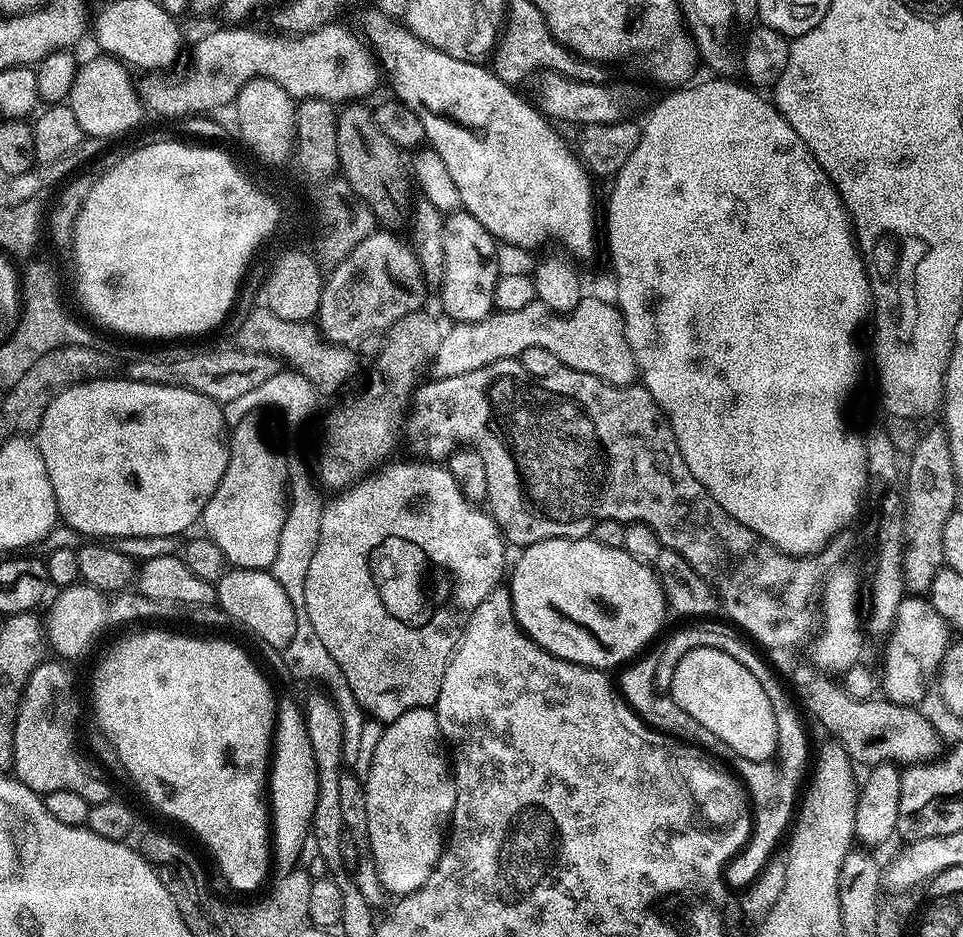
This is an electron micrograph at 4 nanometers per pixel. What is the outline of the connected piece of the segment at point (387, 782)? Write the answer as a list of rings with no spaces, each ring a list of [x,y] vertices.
[[[415,708],[406,714],[402,714],[398,719],[391,721],[385,727],[382,738],[378,742],[378,750],[374,750],[374,762],[370,766],[370,774],[363,781],[366,798],[366,815],[369,819],[369,840],[373,848],[374,862],[377,863],[378,874],[381,882],[393,897],[399,898],[409,896],[414,890],[418,890],[430,878],[434,866],[438,862],[441,852],[446,843],[446,822],[451,821],[454,802],[456,801],[456,782],[450,771],[450,760],[446,755],[445,745],[442,743],[438,718],[432,708]]]

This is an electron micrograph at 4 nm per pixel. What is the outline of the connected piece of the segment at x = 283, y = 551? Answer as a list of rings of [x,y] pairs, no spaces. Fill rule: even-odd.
[[[293,475],[291,477],[288,513],[282,522],[282,534],[278,538],[278,554],[274,554],[274,562],[270,569],[278,586],[282,586],[282,590],[286,590],[286,598],[290,598],[290,606],[294,608],[296,615],[294,636],[282,649],[282,653],[293,677],[306,676],[314,680],[321,680],[328,686],[328,688],[326,687],[327,693],[335,701],[339,716],[342,718],[344,765],[347,769],[352,770],[359,755],[359,741],[366,713],[360,707],[358,698],[354,698],[354,690],[350,690],[338,662],[334,662],[334,658],[330,658],[330,650],[326,650],[326,646],[322,646],[322,641],[318,639],[318,634],[314,634],[314,626],[310,626],[310,618],[306,614],[306,570],[310,570],[314,550],[318,550],[318,538],[322,530],[322,514],[324,513],[322,500],[320,504],[319,494],[312,489],[313,477],[308,476]]]

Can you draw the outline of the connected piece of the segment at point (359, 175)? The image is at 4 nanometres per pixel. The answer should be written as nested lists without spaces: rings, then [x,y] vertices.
[[[348,102],[345,103],[336,113],[336,125],[338,126],[338,158],[340,159],[340,168],[342,169],[342,173],[344,172],[345,177],[343,176],[343,179],[346,181],[348,187],[352,189],[355,195],[368,201],[368,205],[371,206],[372,213],[376,215],[377,221],[384,226],[396,226],[392,224],[400,224],[403,222],[403,220],[405,223],[406,213],[410,208],[410,199],[408,200],[408,180],[410,184],[410,176],[407,171],[404,173],[404,160],[402,157],[400,157],[403,156],[401,149],[397,148],[396,144],[383,133],[383,130],[380,127],[377,127],[375,118],[373,116],[373,109],[371,107],[367,108],[367,106],[364,104],[367,103]]]

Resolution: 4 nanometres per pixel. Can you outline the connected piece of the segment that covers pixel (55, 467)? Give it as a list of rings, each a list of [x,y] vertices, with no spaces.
[[[127,378],[112,379],[85,380],[82,384],[72,384],[66,390],[62,390],[62,394],[58,394],[58,398],[54,398],[46,406],[46,414],[42,414],[42,422],[34,433],[36,448],[42,454],[42,462],[46,462],[46,474],[50,474],[50,486],[54,486],[54,498],[59,519],[65,525],[80,531],[86,538],[111,538],[128,535],[179,537],[179,532],[186,531],[195,520],[197,523],[203,517],[206,502],[210,502],[214,490],[218,490],[218,482],[222,482],[222,474],[228,465],[226,421],[221,405],[194,390],[134,382]]]

